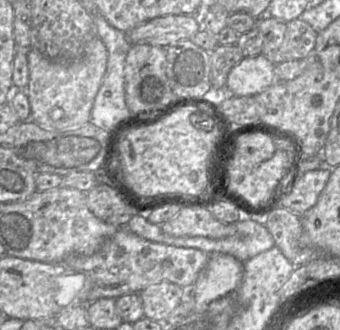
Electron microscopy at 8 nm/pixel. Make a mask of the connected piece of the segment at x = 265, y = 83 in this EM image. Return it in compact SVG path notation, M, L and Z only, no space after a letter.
M262 54L244 57L230 70L226 87L235 96L256 96L276 82L274 68Z

